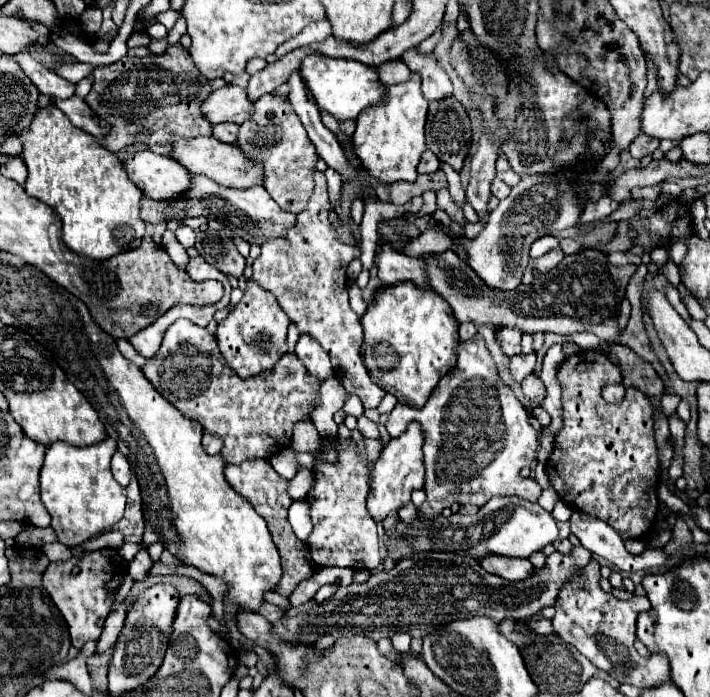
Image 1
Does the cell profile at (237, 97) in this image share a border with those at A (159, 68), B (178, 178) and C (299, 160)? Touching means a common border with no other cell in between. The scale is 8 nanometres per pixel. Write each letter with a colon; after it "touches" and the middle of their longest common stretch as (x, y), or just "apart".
A: touches (201, 110)
B: apart
C: touches (250, 115)

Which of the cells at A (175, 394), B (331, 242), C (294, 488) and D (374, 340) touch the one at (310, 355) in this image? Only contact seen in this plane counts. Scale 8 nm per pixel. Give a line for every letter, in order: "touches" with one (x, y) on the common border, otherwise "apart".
A: touches (305, 368)
B: touches (322, 349)
C: apart
D: apart

